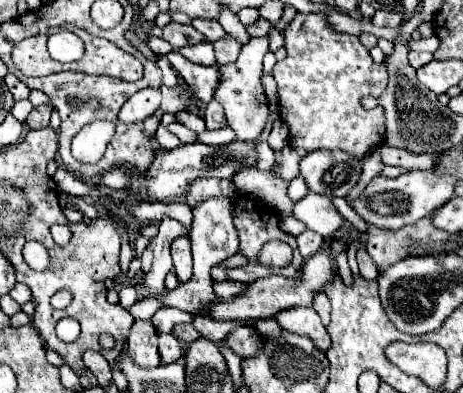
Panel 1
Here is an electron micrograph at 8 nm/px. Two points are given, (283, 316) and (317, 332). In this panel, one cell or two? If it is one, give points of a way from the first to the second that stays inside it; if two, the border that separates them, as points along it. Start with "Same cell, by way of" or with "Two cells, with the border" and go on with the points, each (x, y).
Same cell, by way of (300, 325)

